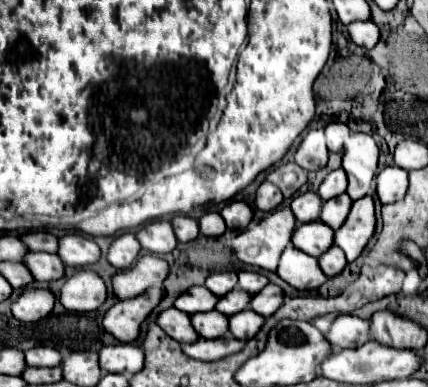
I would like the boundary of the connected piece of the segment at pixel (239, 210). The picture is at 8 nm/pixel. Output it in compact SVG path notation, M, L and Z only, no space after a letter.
M230 202L220 210L220 216L224 218L224 222L226 222L226 226L230 230L232 228L242 230L252 220L252 208L248 204L244 204L244 202Z

